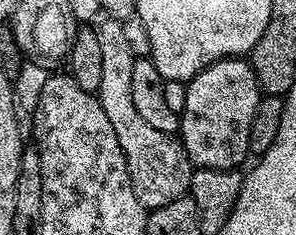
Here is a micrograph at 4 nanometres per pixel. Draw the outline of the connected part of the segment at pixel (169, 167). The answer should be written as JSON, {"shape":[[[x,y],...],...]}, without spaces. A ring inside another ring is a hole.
{"shape":[[[107,17],[101,18],[99,23],[97,35],[102,45],[102,81],[98,98],[102,109],[106,109],[106,117],[110,117],[110,125],[114,125],[114,133],[118,133],[122,153],[128,156],[128,172],[134,193],[145,209],[155,209],[175,199],[183,199],[192,189],[194,164],[184,152],[184,144],[179,138],[146,125],[146,121],[138,117],[138,109],[134,109],[131,73],[134,72],[137,56],[132,55],[130,45],[126,45],[124,23]],[[132,139],[136,147],[132,147]]]}

